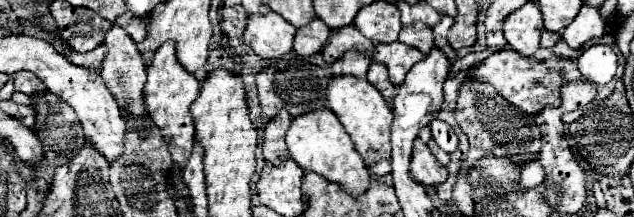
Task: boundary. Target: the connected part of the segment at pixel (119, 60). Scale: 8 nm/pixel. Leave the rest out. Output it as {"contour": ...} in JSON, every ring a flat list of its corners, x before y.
{"contour":[[114,26,110,32,106,32,104,44,108,46,108,56,102,64,102,78,108,86,108,90,114,92,114,98,116,98,122,114,132,116,132,118,148,116,148,110,146,110,146,104,142,98,142,84,146,84,146,68,136,50,136,42,120,26]]}

